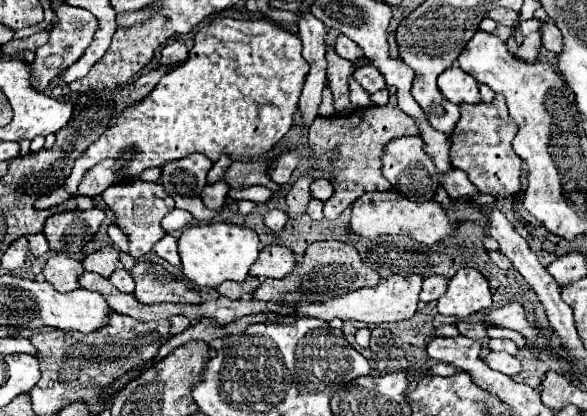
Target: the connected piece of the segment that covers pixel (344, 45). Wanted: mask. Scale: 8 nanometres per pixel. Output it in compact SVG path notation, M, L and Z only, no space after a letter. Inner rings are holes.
M341 34L335 38L335 52L337 52L341 58L351 60L351 62L355 62L357 58L363 56L361 48L357 48L357 44L353 44L353 40L349 40L349 38L341 36Z

